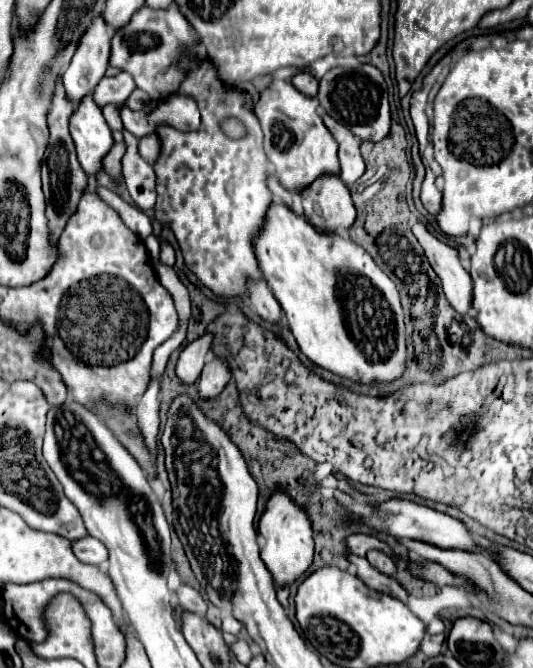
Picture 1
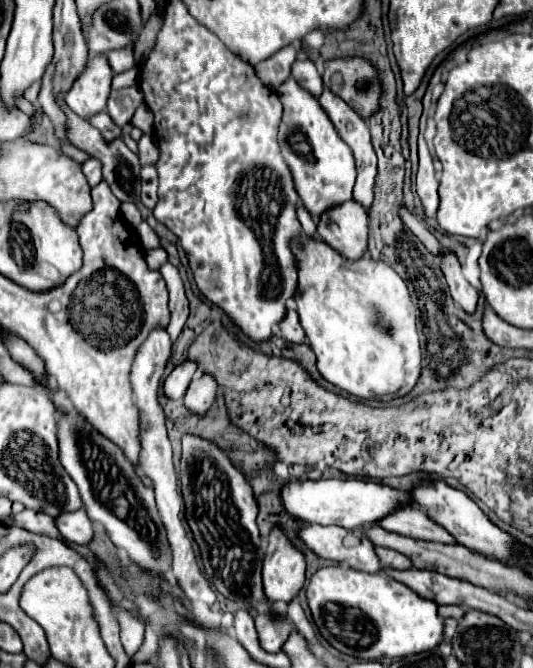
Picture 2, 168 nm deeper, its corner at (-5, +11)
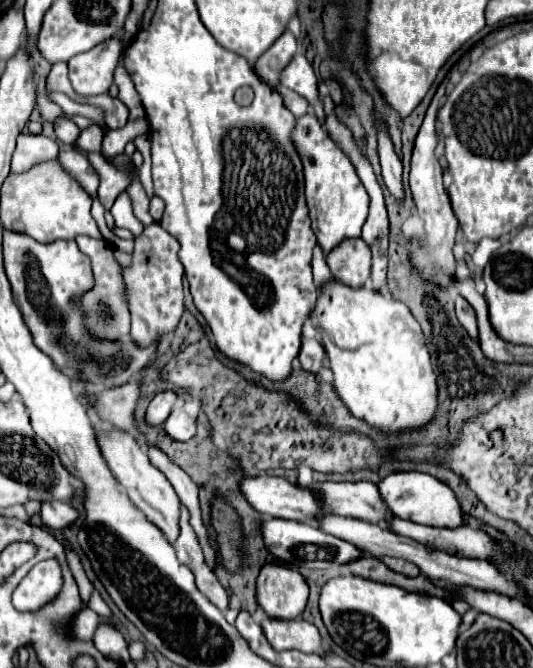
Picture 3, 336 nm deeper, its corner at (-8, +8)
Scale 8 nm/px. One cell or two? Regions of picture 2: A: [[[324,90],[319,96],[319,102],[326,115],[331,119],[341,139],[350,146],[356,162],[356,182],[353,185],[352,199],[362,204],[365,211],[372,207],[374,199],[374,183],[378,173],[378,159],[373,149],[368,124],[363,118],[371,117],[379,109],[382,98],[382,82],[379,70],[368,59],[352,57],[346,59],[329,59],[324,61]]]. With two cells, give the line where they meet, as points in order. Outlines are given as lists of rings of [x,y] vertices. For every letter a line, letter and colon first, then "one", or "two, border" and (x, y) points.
A: two, border (324, 88), (326, 87), (338, 95), (363, 117)

